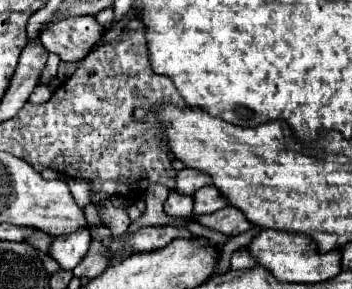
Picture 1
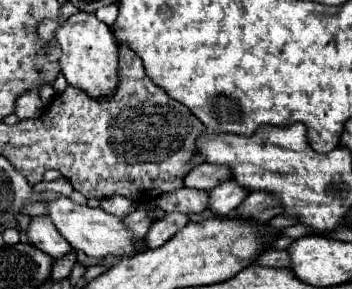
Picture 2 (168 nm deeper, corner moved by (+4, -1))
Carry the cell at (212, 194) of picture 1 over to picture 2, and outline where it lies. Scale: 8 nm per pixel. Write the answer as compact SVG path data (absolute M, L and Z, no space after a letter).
M232 179L220 183L212 191L208 191L208 209L216 215L230 215L248 195L244 187L238 187Z

